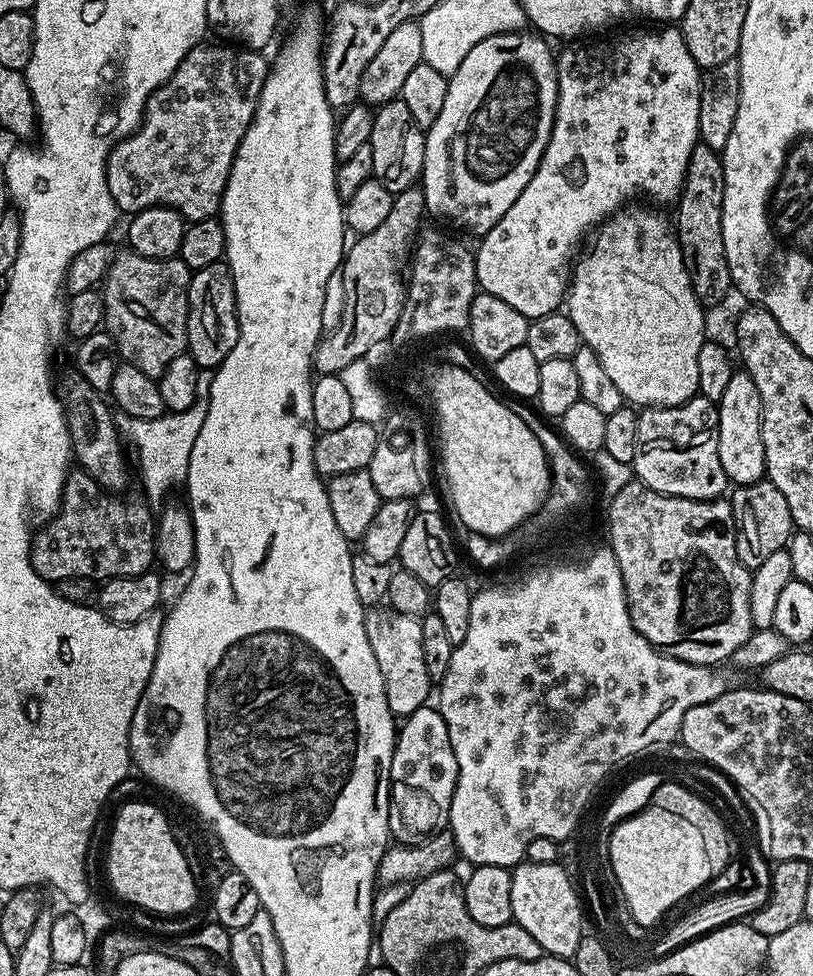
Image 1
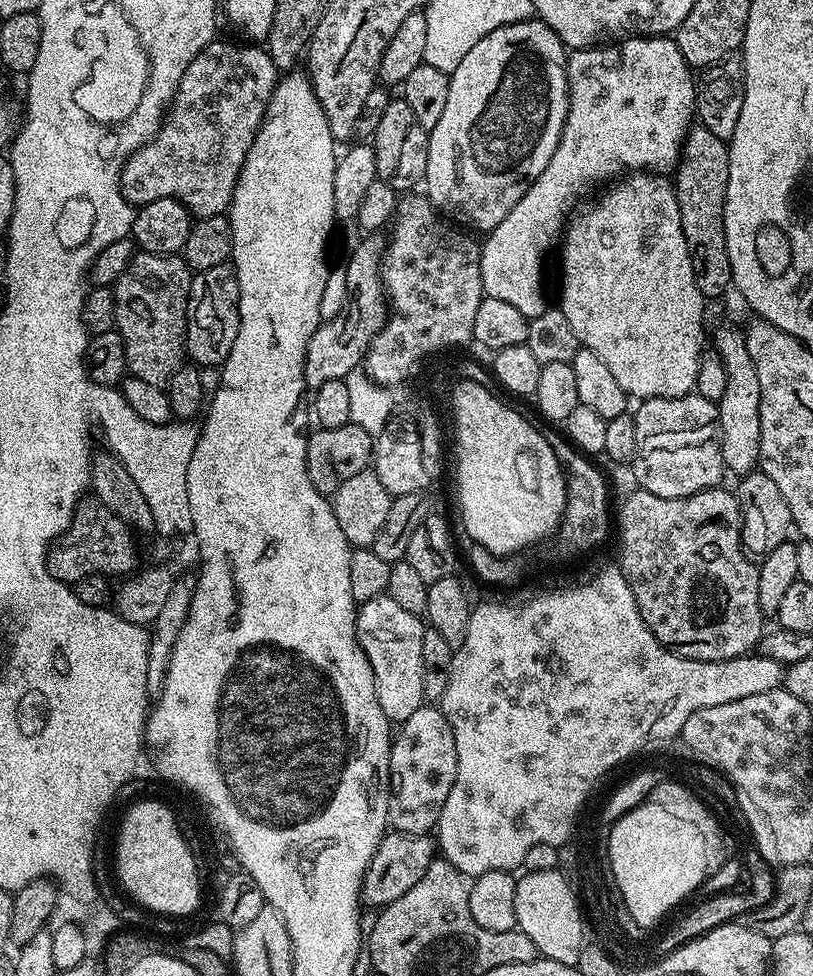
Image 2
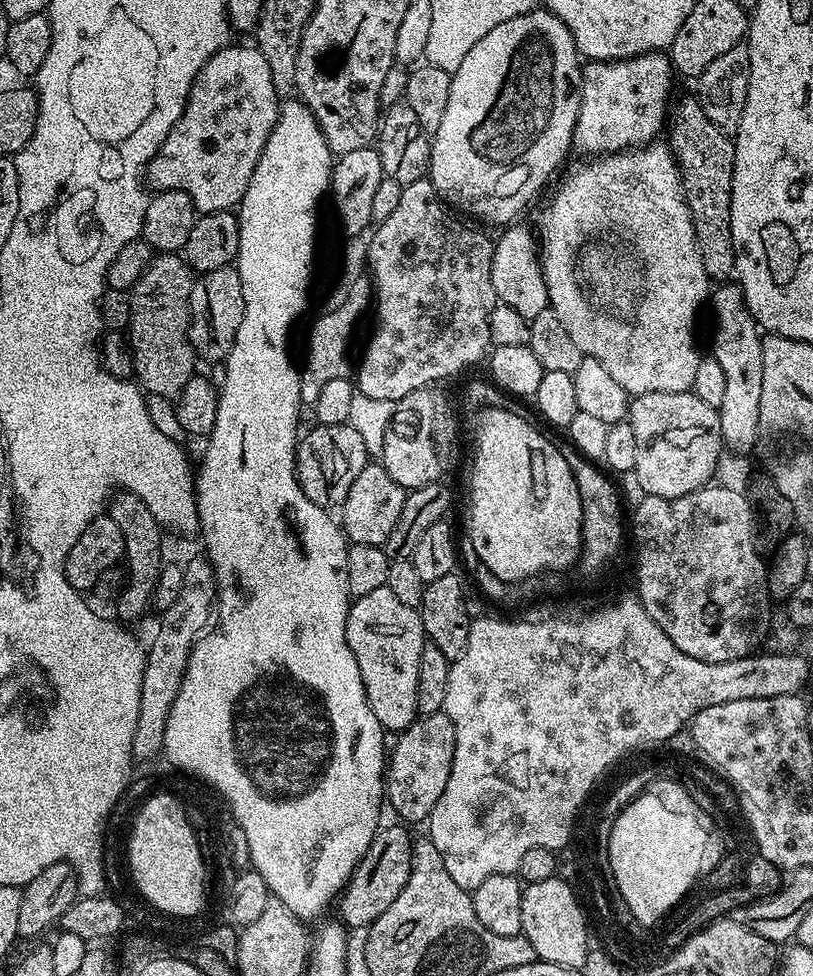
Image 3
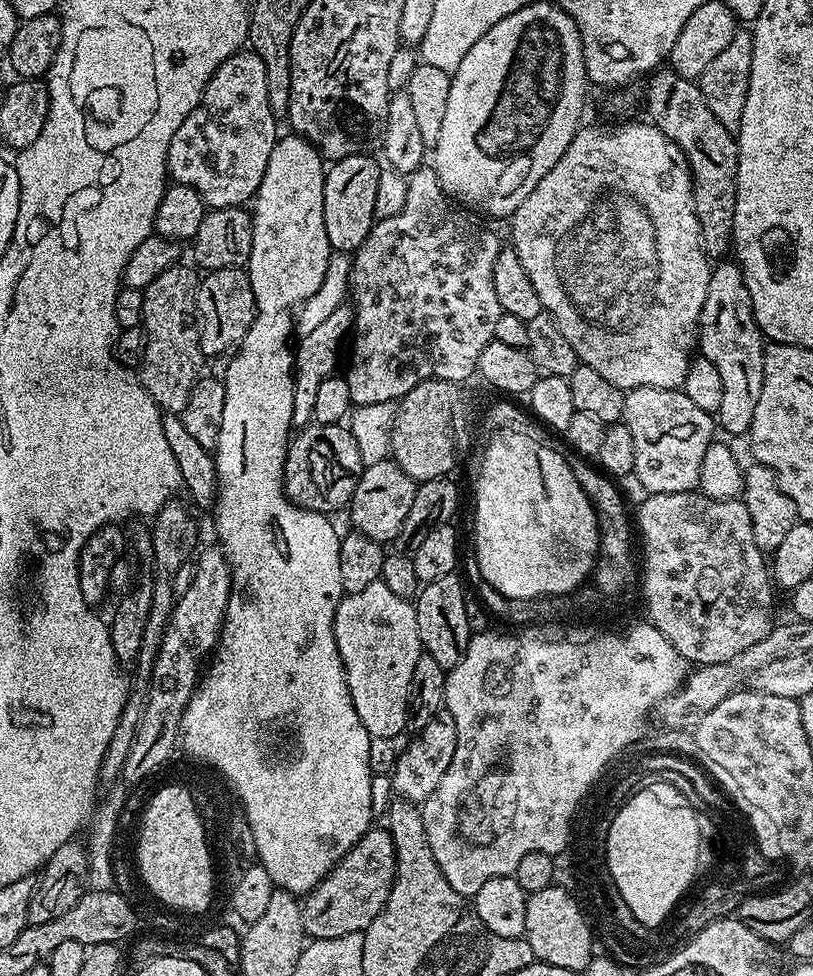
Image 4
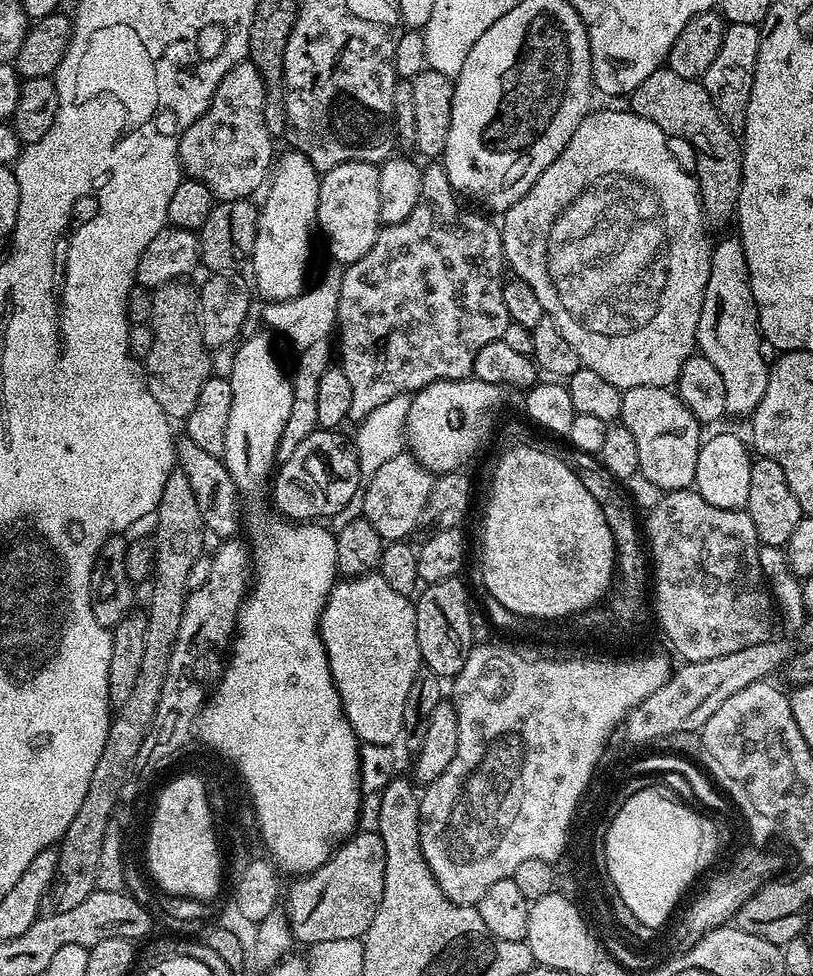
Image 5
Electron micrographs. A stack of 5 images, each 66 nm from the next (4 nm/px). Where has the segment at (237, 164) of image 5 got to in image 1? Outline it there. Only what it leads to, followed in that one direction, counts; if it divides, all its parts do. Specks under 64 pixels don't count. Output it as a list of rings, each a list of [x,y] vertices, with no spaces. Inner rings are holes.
[[[201,42],[196,44],[194,50],[190,50],[190,54],[186,54],[186,58],[182,58],[178,70],[174,70],[171,78],[148,99],[148,104],[144,107],[144,120],[140,123],[139,128],[135,132],[131,132],[125,140],[120,141],[113,148],[110,155],[108,155],[108,185],[110,186],[110,194],[121,213],[128,212],[127,214],[135,214],[155,204],[161,204],[167,208],[178,210],[184,216],[185,221],[188,222],[211,220],[219,213],[220,203],[226,190],[226,182],[230,178],[232,163],[238,154],[238,146],[242,142],[246,130],[252,124],[254,110],[258,106],[258,98],[262,94],[262,86],[268,77],[270,60],[269,57],[264,57],[265,53],[260,50],[253,50],[243,46],[229,46],[227,43],[224,43],[225,45],[208,43]]]

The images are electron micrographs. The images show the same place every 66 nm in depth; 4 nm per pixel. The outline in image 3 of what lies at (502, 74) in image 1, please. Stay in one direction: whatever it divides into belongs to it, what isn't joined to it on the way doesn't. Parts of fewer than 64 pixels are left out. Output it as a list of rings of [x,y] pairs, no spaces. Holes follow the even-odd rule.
[[[538,6],[532,12],[502,22],[502,26],[494,26],[494,30],[490,30],[490,34],[486,34],[486,38],[482,38],[482,42],[478,42],[474,46],[474,50],[470,50],[470,54],[466,54],[466,58],[462,58],[462,66],[458,66],[458,70],[452,73],[450,102],[446,102],[446,115],[442,117],[438,130],[431,133],[430,136],[432,157],[428,163],[428,176],[434,190],[445,205],[451,206],[457,213],[463,214],[465,217],[473,216],[473,218],[468,217],[473,221],[485,220],[488,224],[500,224],[499,226],[511,225],[519,217],[516,215],[535,198],[536,191],[555,174],[556,167],[567,158],[568,152],[570,153],[574,126],[578,122],[578,110],[580,109],[581,71],[582,57],[576,51],[576,43],[570,30],[566,30],[564,23],[547,8]]]

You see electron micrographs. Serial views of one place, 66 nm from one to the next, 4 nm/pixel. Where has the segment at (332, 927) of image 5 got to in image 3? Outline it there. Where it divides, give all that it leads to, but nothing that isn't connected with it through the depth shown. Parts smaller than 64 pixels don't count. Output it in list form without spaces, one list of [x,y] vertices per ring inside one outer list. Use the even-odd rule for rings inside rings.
[[[385,825],[371,840],[366,854],[359,860],[358,866],[352,871],[351,878],[345,884],[338,898],[339,919],[347,926],[356,926],[360,930],[367,928],[381,913],[398,898],[412,869],[412,836],[403,825]]]

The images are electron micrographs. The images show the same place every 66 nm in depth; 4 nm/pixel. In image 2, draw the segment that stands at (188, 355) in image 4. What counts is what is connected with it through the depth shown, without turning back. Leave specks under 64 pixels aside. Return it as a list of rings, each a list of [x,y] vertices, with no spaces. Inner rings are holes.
[[[137,251],[130,266],[116,280],[116,327],[120,333],[128,372],[147,384],[167,385],[168,381],[186,360],[186,341],[188,339],[188,295],[194,273],[183,255],[159,256],[149,252]]]

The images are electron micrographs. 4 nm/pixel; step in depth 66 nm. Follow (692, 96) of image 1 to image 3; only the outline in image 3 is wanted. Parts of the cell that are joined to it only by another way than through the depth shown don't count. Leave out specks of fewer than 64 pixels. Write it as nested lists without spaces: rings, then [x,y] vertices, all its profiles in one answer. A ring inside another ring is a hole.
[[[644,52],[625,60],[587,61],[580,73],[580,109],[572,148],[595,158],[653,143],[659,137],[656,135],[665,131],[670,115],[672,76],[672,61],[664,52]],[[516,222],[505,227],[500,237],[498,235],[495,237],[492,245],[490,278],[494,282],[497,301],[506,306],[514,306],[518,314],[522,314],[528,321],[531,321],[550,305],[544,271],[540,265],[538,240],[533,229],[528,228],[523,228],[520,222]]]

